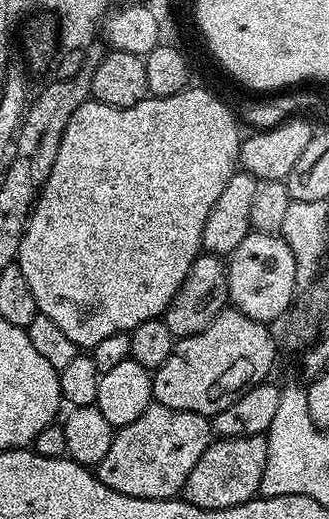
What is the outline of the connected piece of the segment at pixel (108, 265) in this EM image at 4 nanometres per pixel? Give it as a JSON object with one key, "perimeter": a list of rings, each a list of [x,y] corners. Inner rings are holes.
{"perimeter":[[[188,87],[177,95],[168,97],[148,95],[141,103],[133,103],[133,107],[124,109],[88,99],[81,107],[77,107],[73,119],[69,119],[69,127],[65,127],[61,147],[57,147],[57,163],[53,163],[49,179],[39,190],[31,215],[27,218],[27,225],[23,229],[17,263],[25,279],[29,279],[29,291],[33,291],[33,299],[37,299],[39,312],[53,319],[53,323],[57,323],[57,327],[61,327],[61,331],[65,331],[65,335],[69,335],[69,339],[73,339],[73,343],[80,350],[90,351],[109,335],[126,333],[141,323],[162,318],[177,287],[181,287],[185,275],[189,275],[189,267],[193,267],[195,260],[201,256],[205,219],[209,219],[213,203],[217,203],[221,191],[225,191],[225,183],[229,183],[231,176],[237,172],[241,132],[239,133],[240,122],[233,109],[232,113],[230,107],[221,98],[214,97],[209,90]]]}

